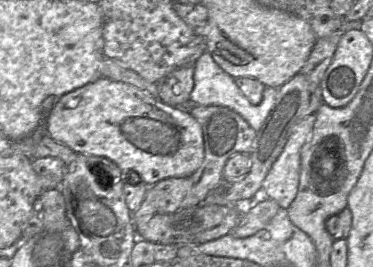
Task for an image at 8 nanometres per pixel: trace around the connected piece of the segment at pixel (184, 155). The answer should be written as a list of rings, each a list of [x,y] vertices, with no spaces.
[[[101,77],[96,81],[88,83],[80,88],[77,88],[69,93],[64,94],[51,110],[47,119],[47,135],[55,141],[64,144],[77,154],[86,154],[91,156],[105,157],[113,161],[121,170],[125,183],[127,182],[127,175],[130,171],[137,172],[141,179],[141,183],[148,186],[153,186],[157,182],[167,178],[184,178],[190,177],[201,166],[204,160],[204,139],[201,125],[189,113],[185,107],[172,107],[163,103],[160,99],[153,97],[148,92],[140,90],[136,86],[127,83],[113,81],[111,79]]]

